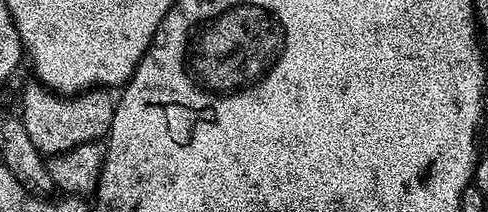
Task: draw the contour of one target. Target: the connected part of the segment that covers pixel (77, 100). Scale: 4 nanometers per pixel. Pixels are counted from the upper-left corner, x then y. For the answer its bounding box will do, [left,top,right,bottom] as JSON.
[18,82,116,157]

